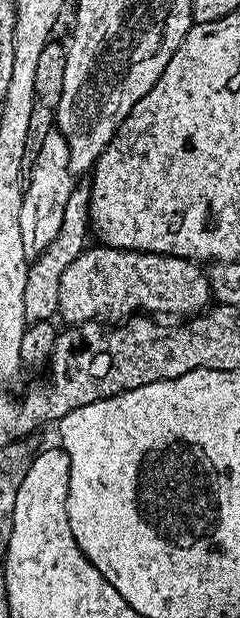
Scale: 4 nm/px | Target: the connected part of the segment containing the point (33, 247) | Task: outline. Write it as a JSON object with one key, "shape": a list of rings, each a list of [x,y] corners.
{"shape":[[[55,128],[43,140],[39,154],[33,161],[23,196],[23,212],[19,225],[23,231],[23,252],[27,252],[30,260],[37,259],[58,235],[67,200],[71,197],[76,181],[76,177],[70,172],[70,150],[67,148],[66,138]]]}

